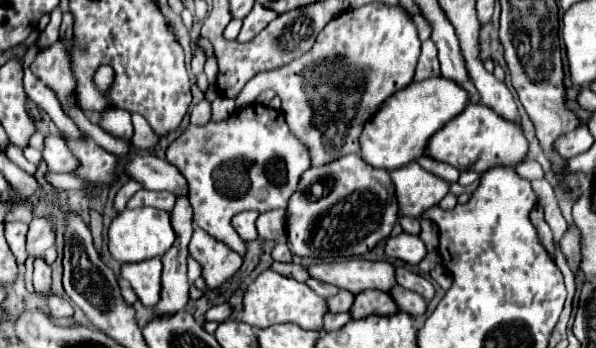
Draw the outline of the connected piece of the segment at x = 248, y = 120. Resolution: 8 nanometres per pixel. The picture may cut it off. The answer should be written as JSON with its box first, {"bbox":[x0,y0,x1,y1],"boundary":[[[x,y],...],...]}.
{"bbox":[167,103,311,255],"boundary":[[[259,103],[247,105],[235,111],[231,117],[223,121],[209,121],[207,125],[189,125],[181,137],[177,137],[167,147],[167,159],[181,171],[189,185],[189,201],[193,207],[193,223],[205,229],[215,239],[229,245],[239,255],[245,253],[245,241],[231,227],[231,217],[241,211],[256,210],[264,213],[273,209],[287,207],[289,195],[295,191],[299,183],[299,175],[309,169],[311,155],[307,145],[291,133],[283,113]]]}

